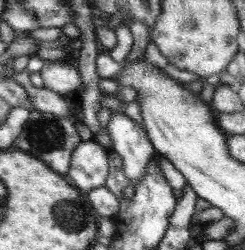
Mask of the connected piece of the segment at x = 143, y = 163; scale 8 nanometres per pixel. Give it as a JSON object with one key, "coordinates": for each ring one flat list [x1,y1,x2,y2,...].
{"coordinates":[[114,111,110,114,108,131,114,154,120,159,123,175,133,186,143,179,148,160,156,151,145,129,122,114,122,111]]}

